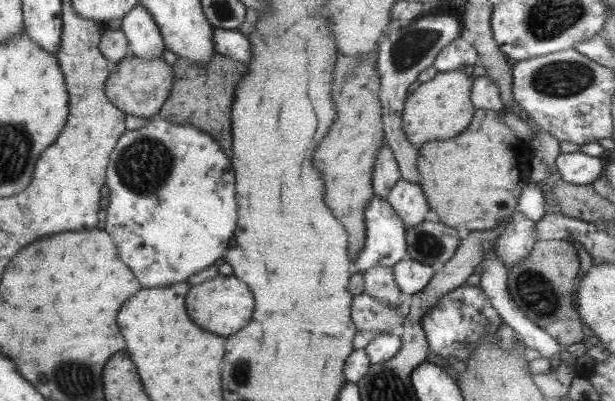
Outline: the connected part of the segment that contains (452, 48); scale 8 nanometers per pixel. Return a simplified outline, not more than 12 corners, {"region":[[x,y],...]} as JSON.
{"region":[[457,37],[438,51],[431,66],[439,73],[475,64],[472,45]]}

